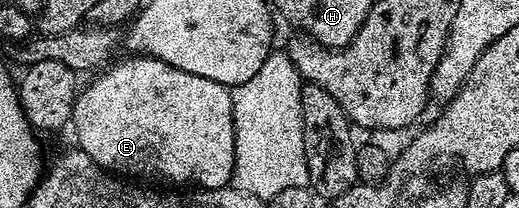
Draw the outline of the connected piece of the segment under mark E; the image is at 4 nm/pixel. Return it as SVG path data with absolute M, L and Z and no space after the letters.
M136 54L128 59L132 60L114 65L109 72L101 71L101 76L77 95L71 123L76 124L75 143L80 151L90 154L100 168L128 178L149 172L169 180L172 186L229 187L236 157L231 91L210 78L183 72L152 56Z

